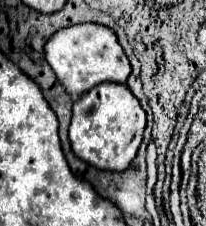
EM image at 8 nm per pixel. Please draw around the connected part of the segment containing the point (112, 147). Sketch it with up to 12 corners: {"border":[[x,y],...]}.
{"border":[[126,85],[74,101],[72,151],[102,171],[138,153],[146,113]]}

